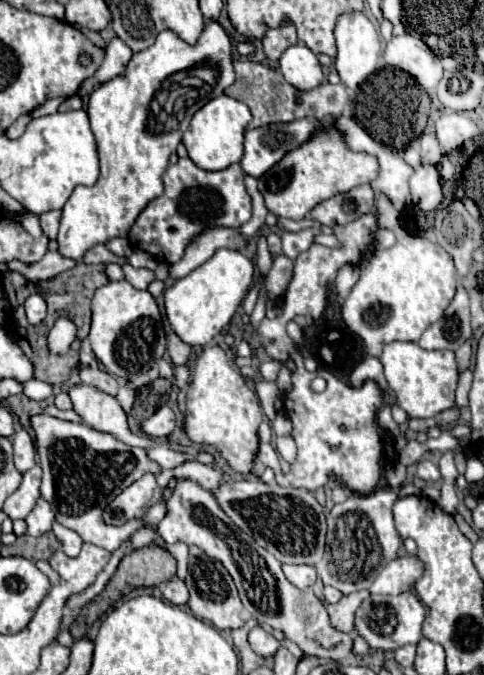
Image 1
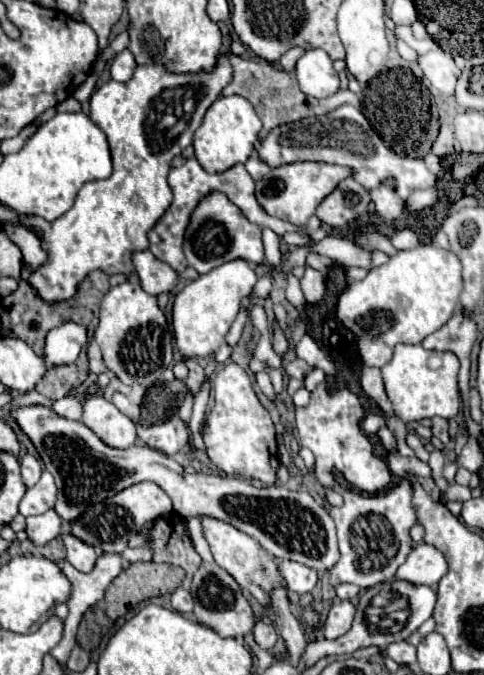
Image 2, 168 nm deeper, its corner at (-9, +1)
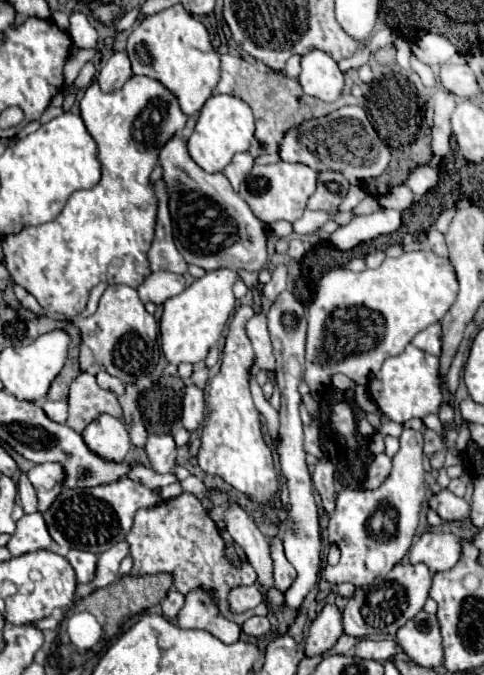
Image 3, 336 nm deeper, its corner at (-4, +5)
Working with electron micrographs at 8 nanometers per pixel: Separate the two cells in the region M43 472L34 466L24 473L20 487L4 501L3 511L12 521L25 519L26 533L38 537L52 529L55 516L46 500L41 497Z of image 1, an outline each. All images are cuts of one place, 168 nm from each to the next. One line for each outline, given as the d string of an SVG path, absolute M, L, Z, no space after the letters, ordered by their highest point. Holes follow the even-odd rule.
M34 466L24 473L20 487L4 501L3 511L12 521L26 519L41 497L43 472L40 466Z
M40 497L36 502L34 509L30 511L30 514L26 516L26 533L29 536L38 537L39 535L45 534L52 529L53 523L55 522L55 516L43 497Z

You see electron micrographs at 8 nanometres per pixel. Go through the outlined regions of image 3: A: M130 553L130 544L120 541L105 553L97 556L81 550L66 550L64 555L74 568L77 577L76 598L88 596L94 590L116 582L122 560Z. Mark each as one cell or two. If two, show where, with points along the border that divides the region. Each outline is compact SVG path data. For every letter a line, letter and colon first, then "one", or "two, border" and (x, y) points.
A: two, border (98, 556), (94, 577), (88, 583), (78, 583)

